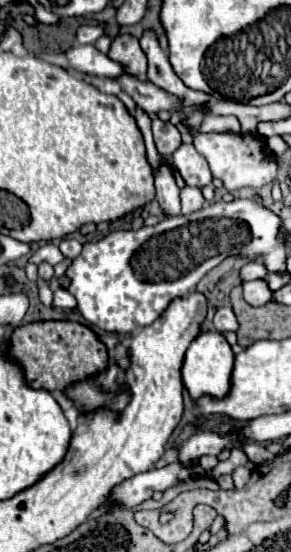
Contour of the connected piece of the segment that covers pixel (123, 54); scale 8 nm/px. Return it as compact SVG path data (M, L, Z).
M119 35L113 39L109 49L109 59L117 61L125 73L135 77L145 77L147 59L139 47L139 39L133 35Z

